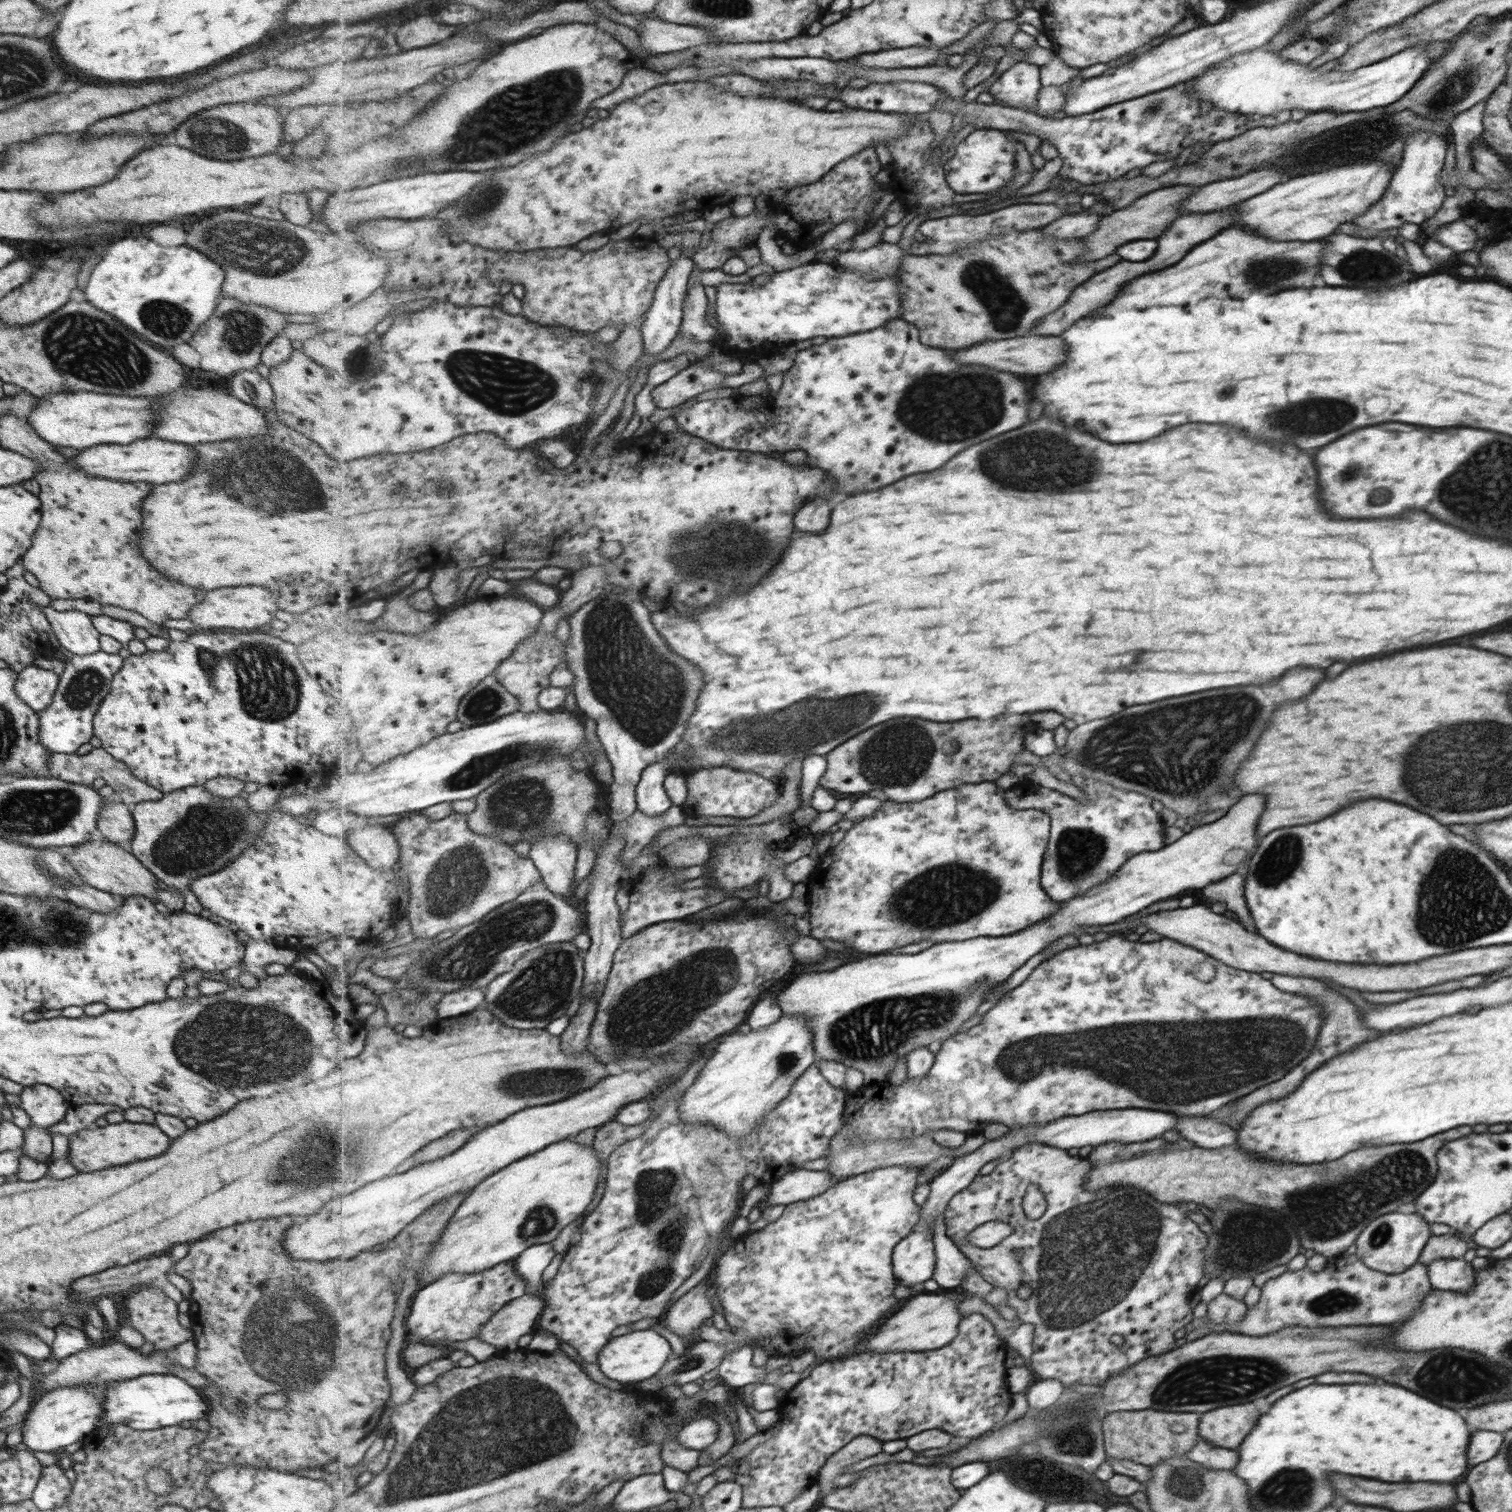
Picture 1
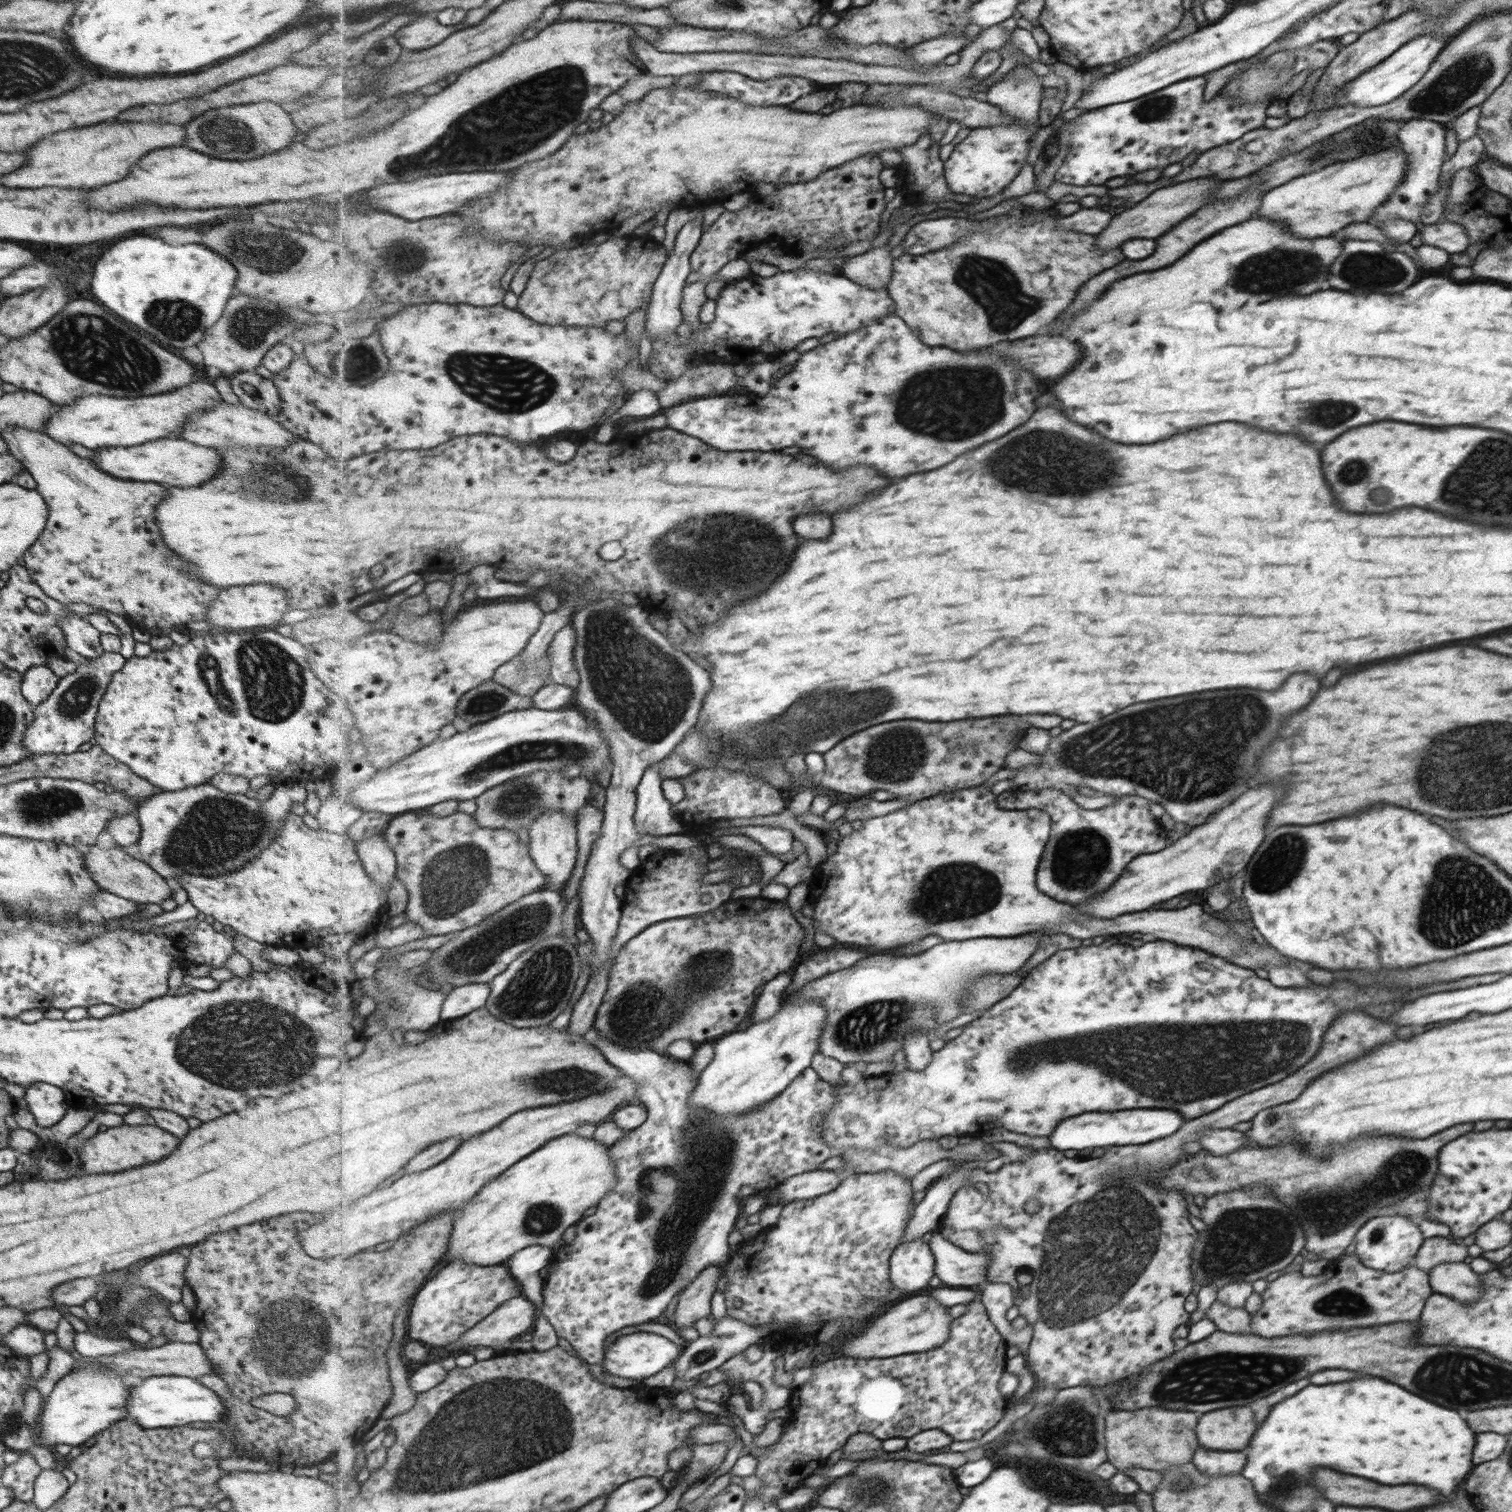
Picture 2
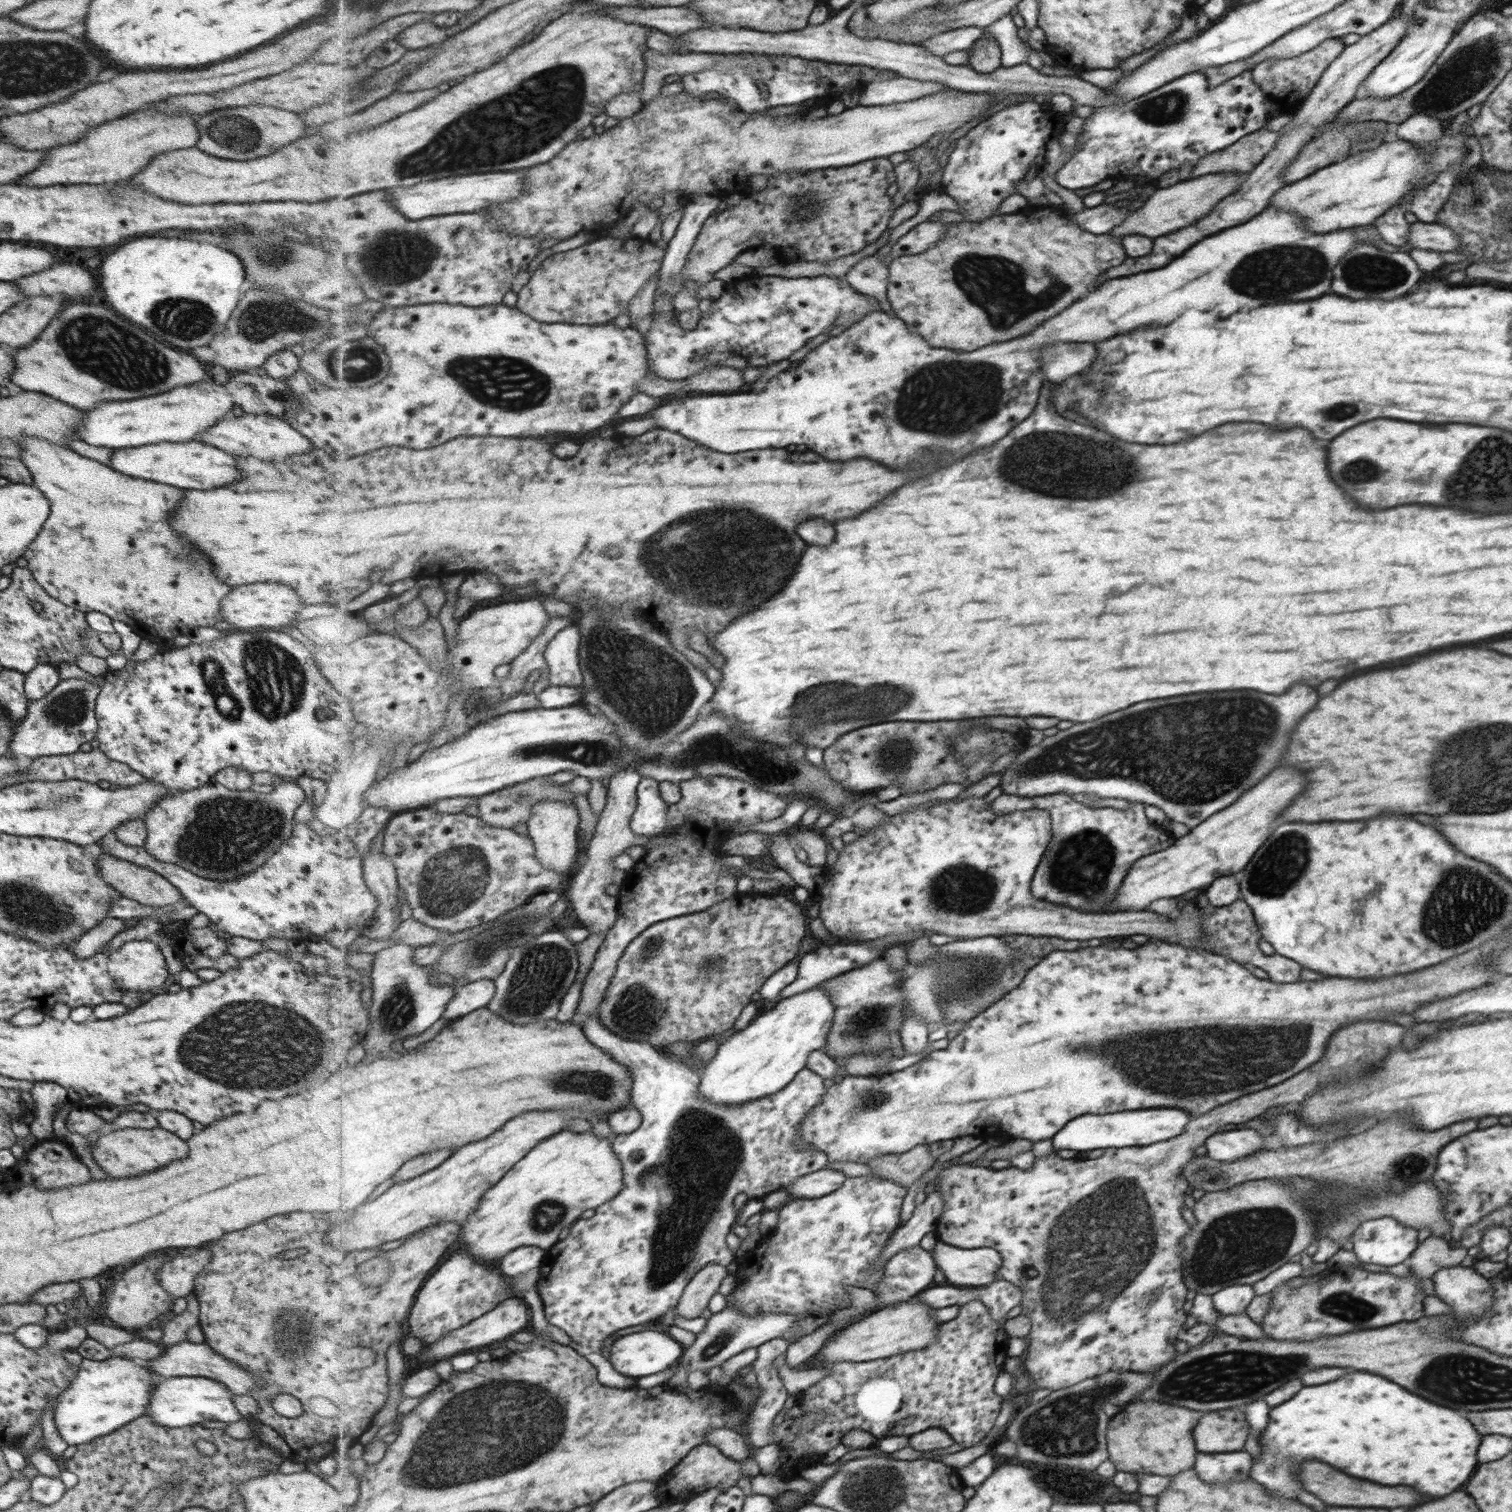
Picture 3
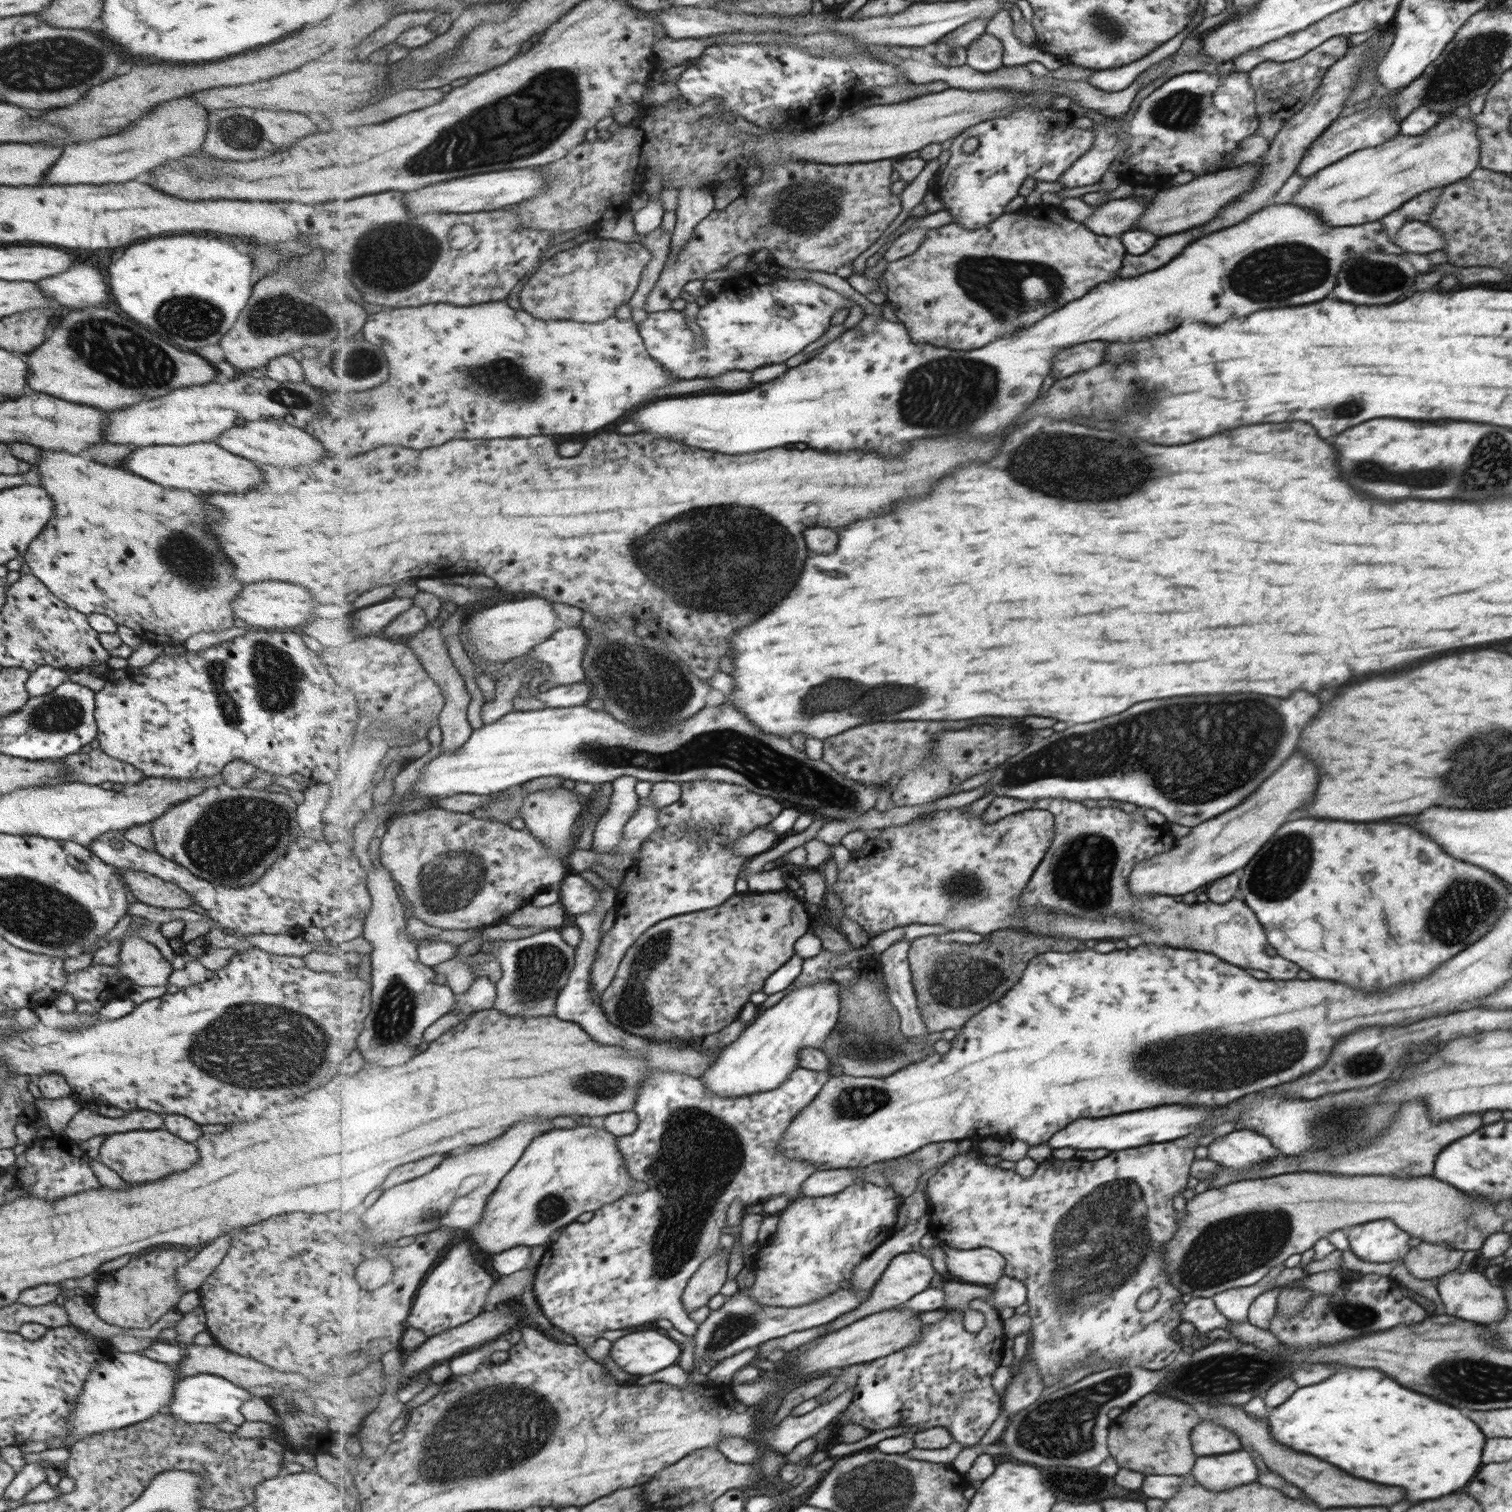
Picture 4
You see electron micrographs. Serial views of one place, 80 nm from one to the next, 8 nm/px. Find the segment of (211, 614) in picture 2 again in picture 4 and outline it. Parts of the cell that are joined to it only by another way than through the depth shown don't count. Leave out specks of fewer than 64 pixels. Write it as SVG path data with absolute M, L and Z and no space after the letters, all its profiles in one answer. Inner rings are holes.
M256 582L248 584L238 598L231 602L235 618L241 618L250 626L262 626L262 628L288 628L306 624L313 618L313 611L321 607L318 598L311 594L308 588L289 582Z

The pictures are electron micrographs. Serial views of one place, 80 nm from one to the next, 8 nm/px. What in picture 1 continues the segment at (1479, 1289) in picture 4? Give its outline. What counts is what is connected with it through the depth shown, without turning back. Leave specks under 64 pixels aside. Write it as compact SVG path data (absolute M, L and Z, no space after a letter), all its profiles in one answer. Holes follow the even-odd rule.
M1439 1258L1427 1265L1429 1280L1436 1290L1470 1292L1474 1286L1475 1269L1462 1258Z

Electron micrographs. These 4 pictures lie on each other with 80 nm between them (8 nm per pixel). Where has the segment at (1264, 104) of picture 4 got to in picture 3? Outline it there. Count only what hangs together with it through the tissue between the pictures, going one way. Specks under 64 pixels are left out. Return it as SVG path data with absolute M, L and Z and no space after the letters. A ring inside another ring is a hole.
M1328 39L1294 58L1269 58L1256 65L1252 70L1253 80L1268 93L1268 84L1276 88L1288 88L1294 84L1308 86L1308 92L1316 82L1320 82L1320 74L1328 69L1345 50L1345 44L1338 39Z

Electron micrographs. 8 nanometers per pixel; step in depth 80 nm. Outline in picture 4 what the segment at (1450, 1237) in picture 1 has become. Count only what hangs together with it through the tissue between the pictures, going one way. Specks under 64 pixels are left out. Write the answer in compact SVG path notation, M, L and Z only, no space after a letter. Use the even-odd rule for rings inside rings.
M1421 1242L1404 1256L1403 1264L1416 1280L1431 1280L1456 1270L1462 1256L1464 1252Z

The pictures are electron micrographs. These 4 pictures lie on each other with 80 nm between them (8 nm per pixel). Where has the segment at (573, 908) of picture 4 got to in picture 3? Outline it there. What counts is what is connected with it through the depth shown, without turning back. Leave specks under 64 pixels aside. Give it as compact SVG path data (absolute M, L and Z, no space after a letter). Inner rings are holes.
M633 766L623 768L613 776L609 787L609 803L601 814L597 831L589 845L587 864L580 871L576 871L564 888L571 896L571 902L578 918L596 934L610 932L621 919L619 897L611 896L606 892L606 888L612 884L616 870L620 870L614 865L615 857L627 853L630 846L641 844L656 846L654 838L646 842L646 839L639 836L633 829L633 818L639 807L639 787L643 780L640 768Z

